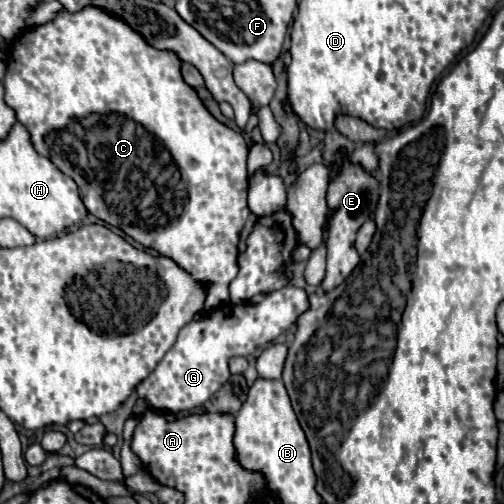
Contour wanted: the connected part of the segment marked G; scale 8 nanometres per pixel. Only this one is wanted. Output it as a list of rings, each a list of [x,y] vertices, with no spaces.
[[[282,287],[264,297],[262,303],[228,303],[206,313],[200,321],[190,321],[178,333],[172,349],[162,357],[156,369],[136,387],[140,397],[148,399],[152,409],[166,409],[172,413],[194,409],[208,401],[228,381],[228,359],[236,355],[250,355],[256,347],[274,341],[286,331],[296,317],[308,309],[308,295],[298,287]]]

